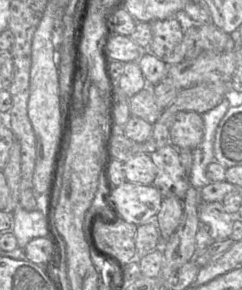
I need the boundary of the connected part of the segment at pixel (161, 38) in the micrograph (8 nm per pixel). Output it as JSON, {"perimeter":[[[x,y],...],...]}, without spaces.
{"perimeter":[[[175,17],[149,22],[152,40],[148,51],[166,65],[185,60],[183,53],[183,29]]]}

